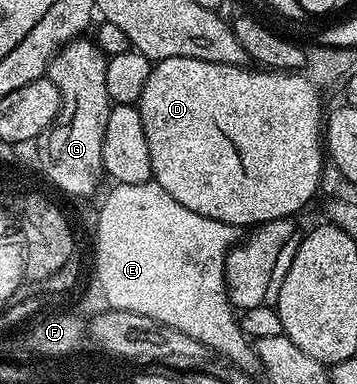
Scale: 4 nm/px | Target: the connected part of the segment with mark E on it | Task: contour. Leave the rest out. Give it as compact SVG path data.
M154 179L145 183L125 183L124 185L115 183L110 187L112 189L108 191L107 198L104 199L103 206L99 209L99 218L95 221L95 277L99 280L100 291L103 292L104 299L102 298L102 300L108 306L111 304L112 310L127 309L131 313L152 317L154 321L159 321L162 325L177 327L177 331L185 331L185 335L193 335L193 339L205 343L205 347L211 352L228 357L230 361L239 363L242 362L242 357L248 356L250 358L253 349L249 344L249 338L243 334L243 330L239 327L236 310L227 296L226 275L224 273L227 254L240 240L240 230L236 226L226 225L217 219L197 215L197 211L189 211L189 207L181 207L181 203L177 203L177 199L173 199L173 195L169 195L169 191L165 191Z

